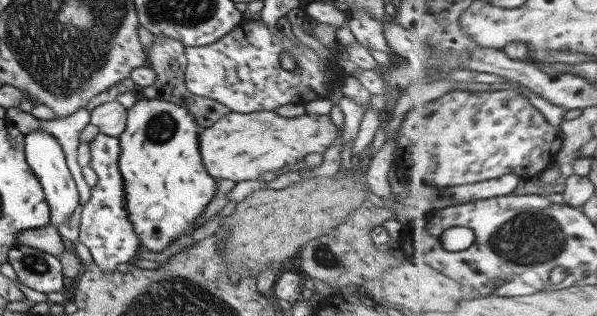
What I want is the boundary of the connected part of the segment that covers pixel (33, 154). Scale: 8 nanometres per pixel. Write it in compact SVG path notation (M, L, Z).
M35 129L25 135L23 150L25 151L27 164L31 166L31 170L39 179L39 184L41 184L41 188L45 192L45 198L51 211L49 215L50 224L59 230L59 226L65 224L69 220L69 216L77 209L77 206L80 206L79 192L67 166L63 147L54 134L47 132L45 129Z

